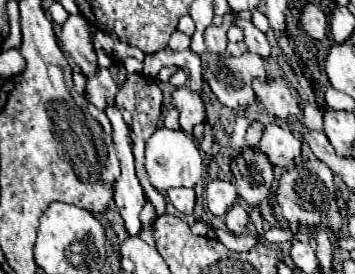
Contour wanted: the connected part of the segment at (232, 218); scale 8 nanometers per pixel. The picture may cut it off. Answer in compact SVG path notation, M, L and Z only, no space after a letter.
M234 204L234 206L226 212L226 226L228 226L228 230L234 232L234 234L244 232L248 220L250 220L250 216L248 216L248 212L244 210L244 206L240 206L240 204Z

